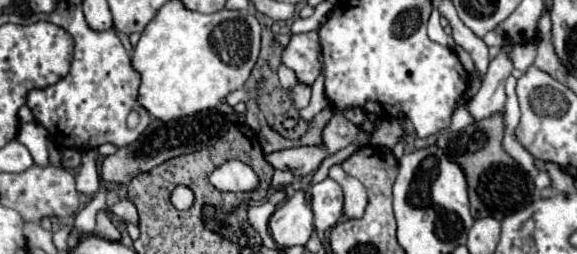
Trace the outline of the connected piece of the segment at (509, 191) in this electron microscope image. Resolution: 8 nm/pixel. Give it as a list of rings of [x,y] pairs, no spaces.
[[[495,114],[491,118],[485,118],[485,120],[477,120],[475,124],[459,130],[459,132],[443,132],[439,134],[437,138],[437,146],[445,148],[447,150],[447,156],[449,160],[455,160],[463,172],[465,172],[465,178],[467,178],[467,186],[469,186],[469,202],[471,202],[471,214],[473,218],[495,218],[495,220],[503,220],[505,216],[517,212],[517,210],[523,210],[525,206],[531,204],[531,190],[527,190],[529,186],[529,178],[527,178],[527,172],[503,150],[501,146],[501,140],[503,140],[503,132],[505,132],[505,126],[503,126],[503,116],[501,114]]]

